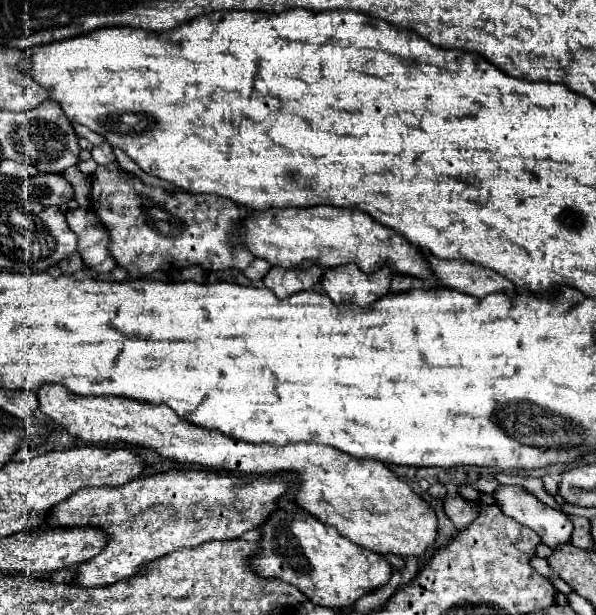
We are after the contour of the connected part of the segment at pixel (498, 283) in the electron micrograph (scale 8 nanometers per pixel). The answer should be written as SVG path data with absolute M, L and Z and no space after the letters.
M428 256L428 262L436 278L446 288L462 290L466 294L474 294L476 298L484 298L492 292L506 292L510 298L518 294L512 282L506 282L506 278L494 274L494 270L490 268L462 260L440 260L436 256Z

